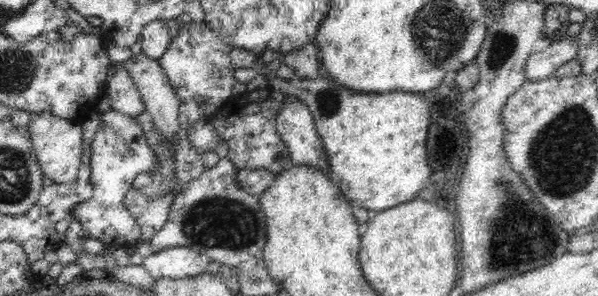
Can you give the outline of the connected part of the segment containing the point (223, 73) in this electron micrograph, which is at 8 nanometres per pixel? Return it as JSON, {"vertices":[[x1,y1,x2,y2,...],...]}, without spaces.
{"vertices":[[205,23,183,24,180,34,173,38,164,56,158,60,161,70,176,89,182,101,194,99,200,105,202,114,211,117,234,96,235,68,230,52,233,47,222,41]]}

